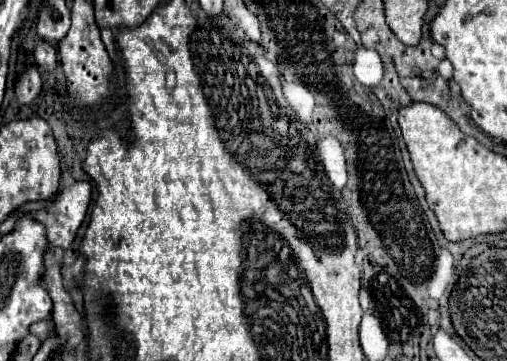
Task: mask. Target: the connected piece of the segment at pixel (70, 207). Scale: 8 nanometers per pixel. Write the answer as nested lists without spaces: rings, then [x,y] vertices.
[[[77,181],[69,187],[63,187],[63,191],[53,199],[49,207],[27,215],[31,215],[45,227],[45,237],[49,245],[67,249],[87,215],[89,203],[91,185],[87,181]]]

